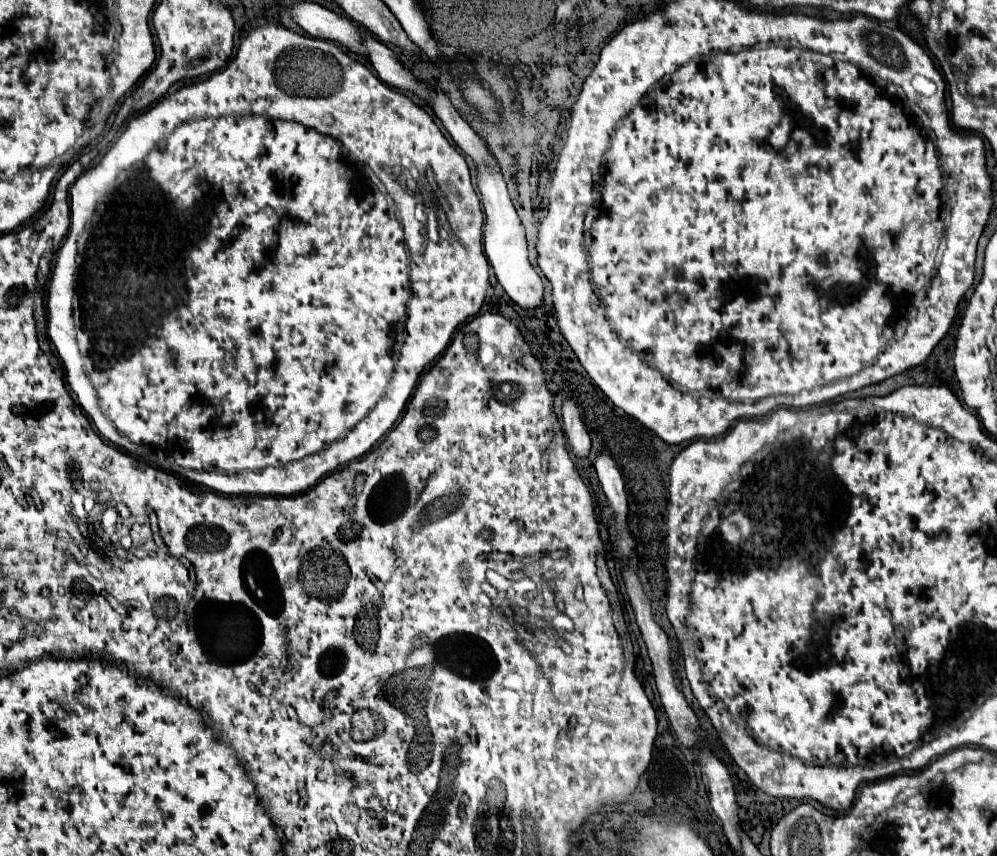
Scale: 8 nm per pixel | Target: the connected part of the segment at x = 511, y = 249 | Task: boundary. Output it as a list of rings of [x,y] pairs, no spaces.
[[[493,164],[489,168],[483,166],[477,174],[477,184],[479,184],[483,210],[485,210],[485,226],[483,226],[485,256],[489,258],[489,264],[493,266],[495,276],[497,276],[499,284],[503,286],[503,290],[509,294],[509,298],[523,310],[537,310],[543,304],[543,282],[527,260],[525,230],[511,204],[499,164]]]

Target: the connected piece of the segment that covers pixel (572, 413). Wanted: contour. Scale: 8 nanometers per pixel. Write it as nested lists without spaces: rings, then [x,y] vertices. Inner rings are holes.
[[[571,396],[565,398],[563,402],[563,428],[569,440],[571,450],[579,456],[579,458],[587,458],[589,450],[591,450],[591,438],[585,430],[585,424],[581,420],[581,412],[579,406],[575,404],[575,400]]]

